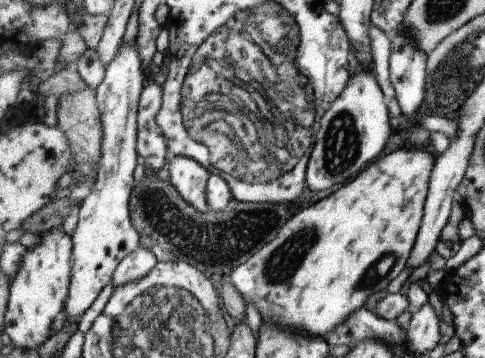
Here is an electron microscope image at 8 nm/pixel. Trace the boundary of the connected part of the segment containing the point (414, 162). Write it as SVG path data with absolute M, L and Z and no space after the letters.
M411 146L411 150L407 150L407 148L396 150L389 154L389 156L377 160L377 164L371 164L365 172L361 171L361 176L357 176L357 180L351 180L349 184L345 184L345 188L337 190L335 194L327 196L325 200L321 200L321 202L313 204L311 208L301 210L297 216L293 216L285 224L283 232L271 244L267 244L253 258L239 266L237 270L233 270L233 284L237 287L237 290L241 291L241 294L244 294L245 300L254 304L259 310L264 322L278 324L279 327L285 327L290 331L305 331L310 335L323 337L326 340L327 335L331 335L341 323L344 323L349 318L349 315L359 311L371 296L385 292L387 286L408 266L409 257L420 235L420 228L424 220L424 208L426 207L432 172L436 166L437 158L429 147Z

